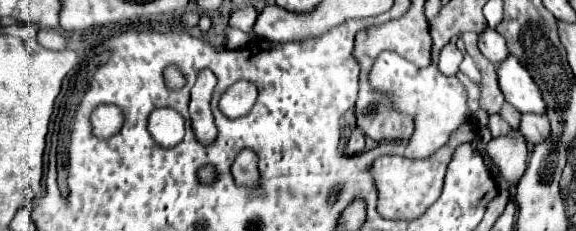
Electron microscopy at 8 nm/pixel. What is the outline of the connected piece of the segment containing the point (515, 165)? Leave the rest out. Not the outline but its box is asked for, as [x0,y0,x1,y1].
[485,133,527,187]

